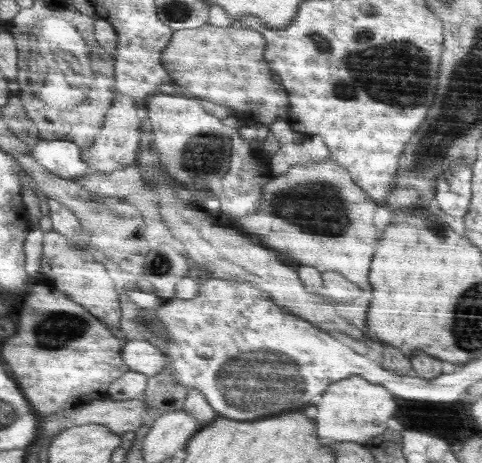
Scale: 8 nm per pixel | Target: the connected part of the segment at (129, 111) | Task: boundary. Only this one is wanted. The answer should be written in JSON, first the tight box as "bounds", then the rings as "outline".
{"bounds":[82,96,144,172],"outline":[[[120,96],[120,100],[116,100],[116,106],[109,110],[109,116],[106,119],[104,130],[101,136],[95,142],[95,145],[82,152],[82,157],[98,170],[102,172],[112,172],[112,170],[122,170],[126,166],[137,163],[137,158],[142,146],[142,126],[144,120],[138,114],[138,100],[134,96]]]}

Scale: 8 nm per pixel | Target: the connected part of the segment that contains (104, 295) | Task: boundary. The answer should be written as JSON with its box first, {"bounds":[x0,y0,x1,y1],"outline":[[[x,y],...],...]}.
{"bounds":[41,230,122,329],"outline":[[[51,230],[44,234],[42,271],[41,274],[46,280],[56,284],[56,290],[70,295],[76,302],[82,303],[90,309],[92,314],[101,318],[114,329],[120,329],[122,322],[122,302],[116,292],[116,284],[110,278],[110,272],[106,270],[103,263],[96,261],[94,254],[89,248],[82,248],[80,244],[70,242],[70,238],[58,230]]]}

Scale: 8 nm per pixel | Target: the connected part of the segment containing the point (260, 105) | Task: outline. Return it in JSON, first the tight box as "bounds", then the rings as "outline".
{"bounds":[165,24,290,126],"outline":[[[208,24],[200,28],[176,31],[169,48],[165,50],[165,66],[169,68],[177,84],[190,88],[200,99],[212,100],[234,110],[237,123],[269,126],[278,118],[287,120],[290,101],[284,87],[272,78],[272,70],[265,61],[266,48],[268,43],[260,31],[244,26],[220,27]]]}

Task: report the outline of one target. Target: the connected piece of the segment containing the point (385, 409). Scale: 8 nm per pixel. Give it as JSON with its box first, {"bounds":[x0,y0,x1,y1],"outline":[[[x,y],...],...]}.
{"bounds":[315,376,396,445],"outline":[[[360,376],[344,378],[333,383],[325,394],[315,404],[318,409],[316,415],[317,436],[322,441],[356,442],[369,445],[374,437],[385,432],[386,420],[394,414],[396,404],[388,387],[382,384],[368,382]]]}

